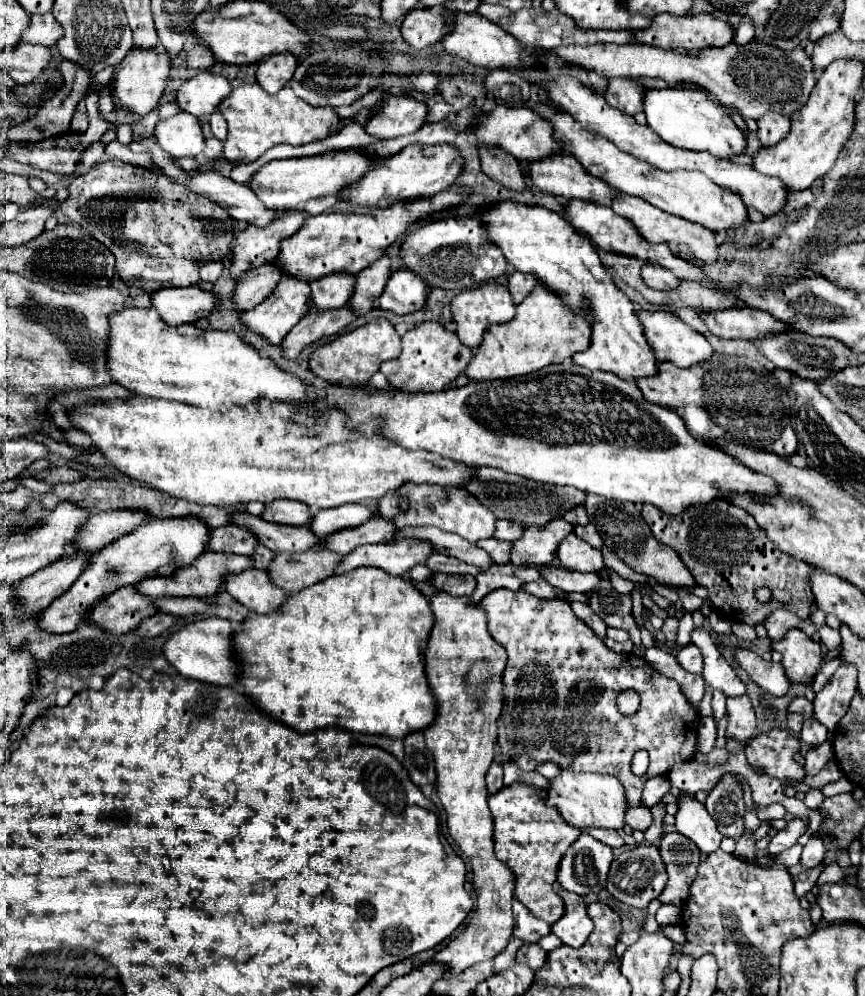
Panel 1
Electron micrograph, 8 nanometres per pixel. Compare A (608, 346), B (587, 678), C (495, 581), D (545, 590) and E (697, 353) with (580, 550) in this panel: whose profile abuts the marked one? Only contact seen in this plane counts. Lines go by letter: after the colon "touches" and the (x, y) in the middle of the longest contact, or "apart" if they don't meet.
A: apart
B: apart
C: apart
D: apart
E: apart

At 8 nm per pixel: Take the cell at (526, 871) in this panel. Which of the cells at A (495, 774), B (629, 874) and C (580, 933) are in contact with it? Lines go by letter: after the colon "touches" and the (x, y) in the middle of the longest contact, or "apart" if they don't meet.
A: touches (496, 791)
B: apart
C: touches (562, 901)

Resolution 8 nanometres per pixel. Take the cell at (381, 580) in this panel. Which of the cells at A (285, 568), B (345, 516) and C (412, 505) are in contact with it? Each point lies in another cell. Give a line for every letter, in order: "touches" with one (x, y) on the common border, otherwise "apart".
A: touches (312, 585)
B: apart
C: apart

